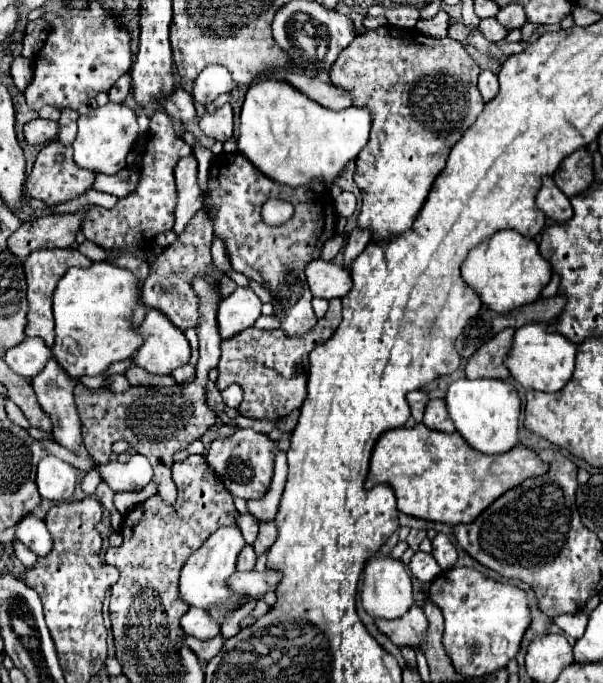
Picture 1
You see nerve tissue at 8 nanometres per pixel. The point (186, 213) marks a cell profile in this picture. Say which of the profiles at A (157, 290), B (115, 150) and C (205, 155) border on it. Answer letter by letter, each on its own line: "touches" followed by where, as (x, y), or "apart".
A: touches (191, 218)
B: apart
C: touches (197, 174)

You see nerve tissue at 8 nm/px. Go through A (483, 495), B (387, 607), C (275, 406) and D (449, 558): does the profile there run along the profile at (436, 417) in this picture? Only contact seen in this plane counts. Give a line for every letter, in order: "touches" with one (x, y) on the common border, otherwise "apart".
A: touches (437, 430)
B: apart
C: apart
D: apart

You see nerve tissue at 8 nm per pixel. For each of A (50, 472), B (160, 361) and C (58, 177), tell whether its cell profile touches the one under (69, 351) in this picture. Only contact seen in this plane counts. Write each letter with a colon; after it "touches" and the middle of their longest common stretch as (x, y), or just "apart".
A: apart
B: touches (140, 344)
C: apart

